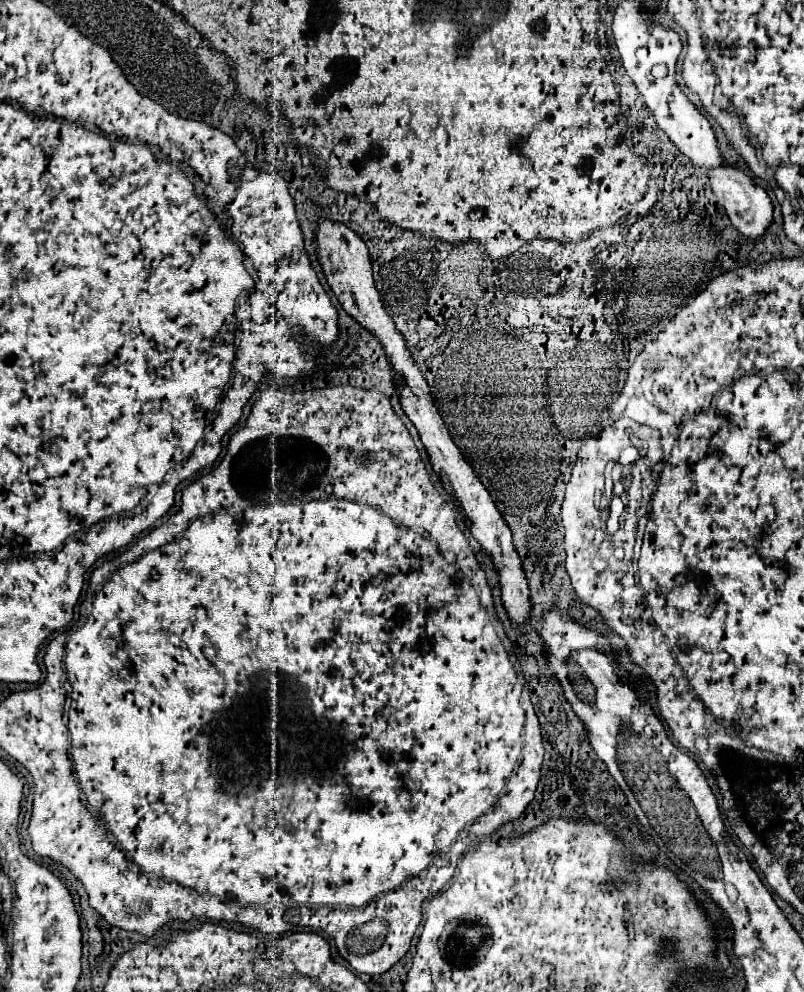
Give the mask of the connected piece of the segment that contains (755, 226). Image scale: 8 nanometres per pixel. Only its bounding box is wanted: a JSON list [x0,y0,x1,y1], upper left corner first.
[708,163,774,241]

